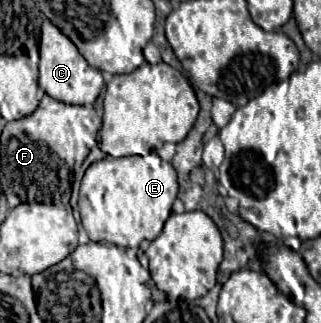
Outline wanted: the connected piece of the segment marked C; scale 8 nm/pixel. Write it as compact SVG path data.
M43 20L41 28L41 62L39 62L39 88L49 94L51 98L65 102L65 104L83 104L89 106L97 100L101 88L103 88L103 76L97 68L91 68L87 60L77 52L75 44L59 32L49 20Z

